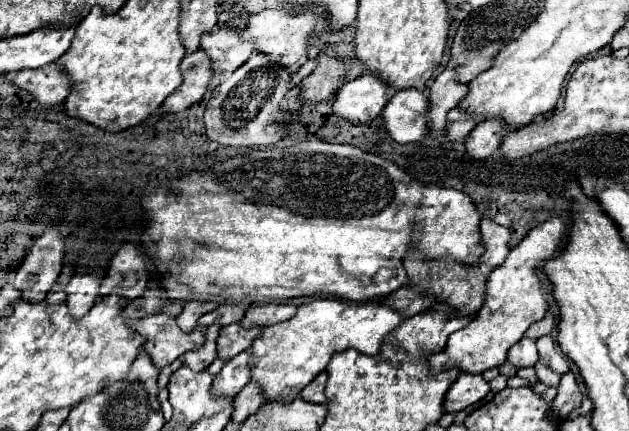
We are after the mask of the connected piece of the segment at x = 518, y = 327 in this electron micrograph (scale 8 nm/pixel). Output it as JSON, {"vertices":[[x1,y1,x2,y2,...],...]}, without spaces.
{"vertices":[[550,218,548,222,536,226,518,246,514,246,502,266,492,270,486,284,486,300,482,310,470,320,468,326,454,332,448,338,448,350,428,356,430,370,440,374,450,368,458,368,468,374,482,374,490,368,498,368,506,360,506,352,514,346,528,326,542,320,548,310,548,280,542,274,546,260,556,256,564,238,564,222,560,218]]}

